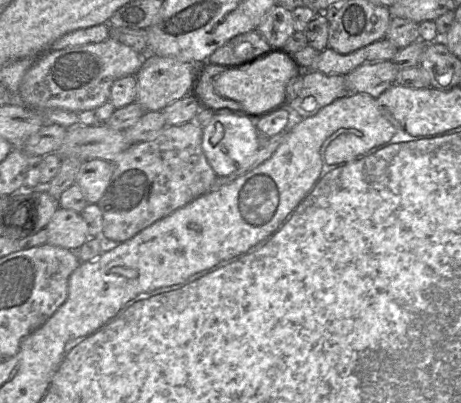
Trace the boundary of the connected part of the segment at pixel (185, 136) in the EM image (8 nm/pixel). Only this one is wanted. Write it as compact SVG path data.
M196 122L167 125L155 138L131 144L113 162L113 175L104 195L97 203L103 215L102 237L123 243L155 222L207 193L217 175L202 149L203 128Z

